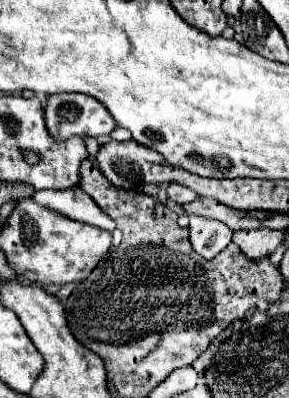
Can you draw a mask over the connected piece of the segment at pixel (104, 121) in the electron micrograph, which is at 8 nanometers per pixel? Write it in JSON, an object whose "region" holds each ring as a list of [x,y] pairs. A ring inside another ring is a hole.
{"region":[[[51,94],[47,98],[45,122],[49,132],[65,140],[69,136],[107,136],[115,130],[113,116],[85,94]]]}

